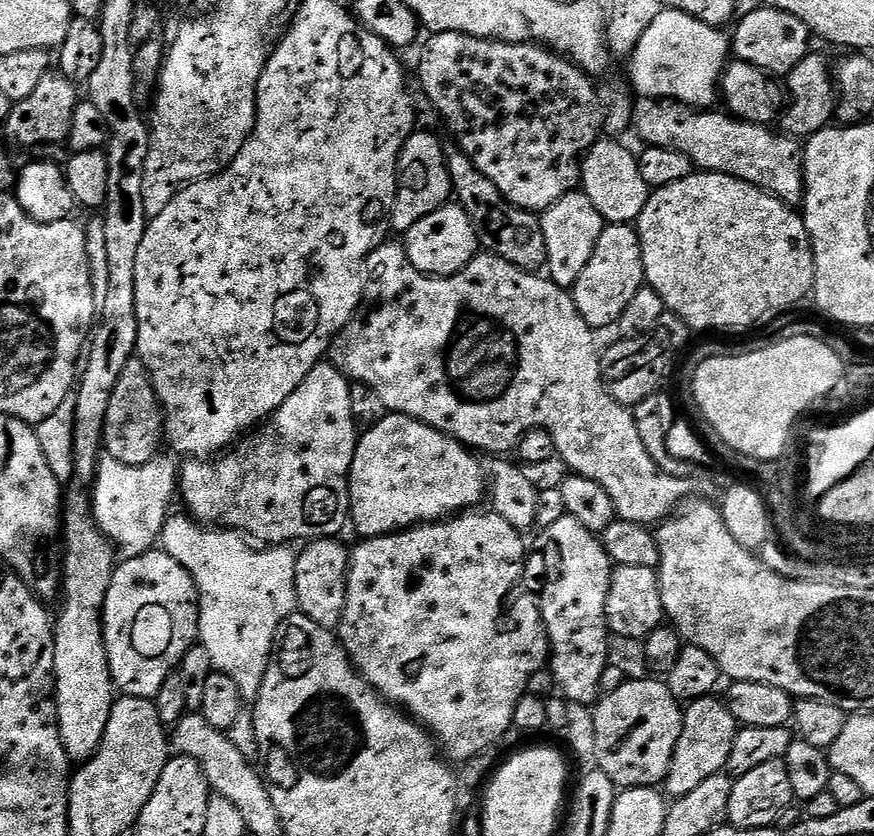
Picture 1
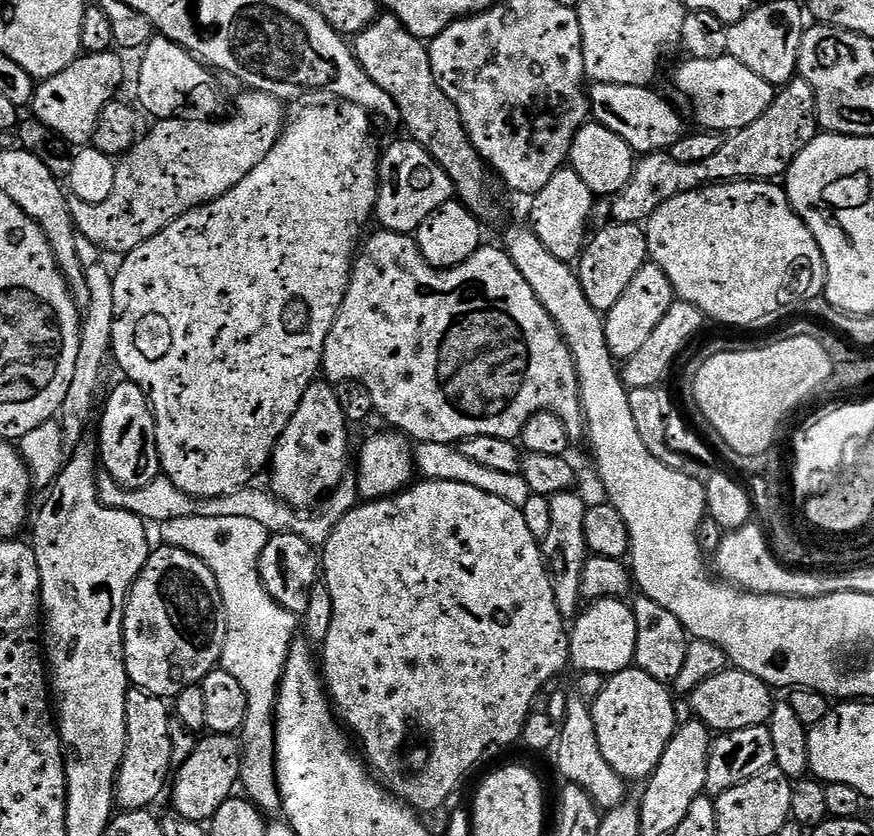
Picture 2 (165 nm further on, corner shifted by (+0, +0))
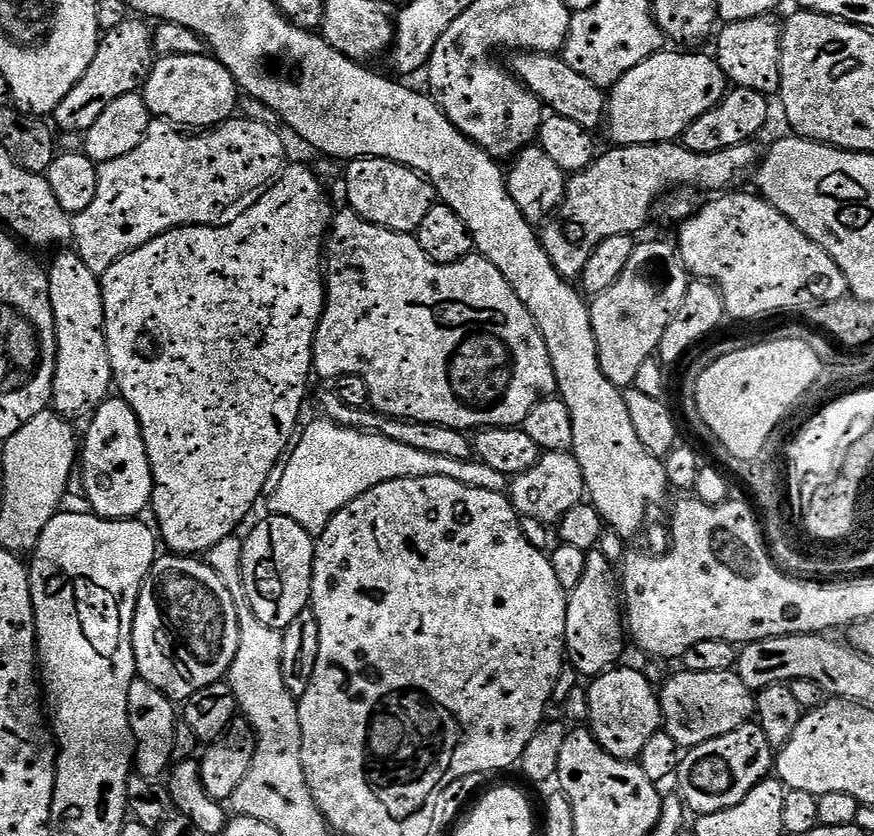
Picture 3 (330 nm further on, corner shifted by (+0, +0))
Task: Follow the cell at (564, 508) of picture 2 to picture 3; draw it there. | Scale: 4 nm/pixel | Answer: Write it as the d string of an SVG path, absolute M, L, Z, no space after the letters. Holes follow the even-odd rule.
M545 452L530 470L515 477L510 484L513 508L521 517L529 516L549 526L559 525L563 517L582 503L586 496L582 466L571 452Z

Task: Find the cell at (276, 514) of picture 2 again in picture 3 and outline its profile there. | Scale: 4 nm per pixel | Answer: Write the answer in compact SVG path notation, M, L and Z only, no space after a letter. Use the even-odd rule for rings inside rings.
M317 418L312 420L308 425L303 425L302 431L299 433L298 439L291 445L290 451L287 453L286 459L283 461L284 469L282 470L282 479L278 482L278 490L274 490L274 494L270 498L271 515L285 516L294 522L298 522L298 526L302 526L302 530L306 530L312 537L318 538L326 530L326 526L334 518L336 512L341 512L350 502L354 502L354 498L358 498L362 494L366 494L374 486L382 486L382 482L390 482L391 480L405 480L413 476L414 478L422 478L423 476L445 476L446 478L454 478L458 482L462 482L466 486L474 486L482 490L490 490L491 492L507 493L510 488L509 477L498 474L498 470L490 470L490 466L481 464L479 460L473 458L470 460L459 460L458 458L442 458L442 454L426 454L426 450L414 450L414 446L406 446L403 442L398 442L394 438L386 438L378 432L370 432L359 428L346 428L342 424L335 424L332 420Z

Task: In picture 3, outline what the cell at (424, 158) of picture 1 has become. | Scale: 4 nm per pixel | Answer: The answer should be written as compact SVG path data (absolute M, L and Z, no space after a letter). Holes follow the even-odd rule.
M362 156L351 161L347 168L348 173L344 176L344 188L348 191L347 207L371 224L412 234L422 226L422 218L426 218L433 204L437 203L432 183L405 164L377 156Z

